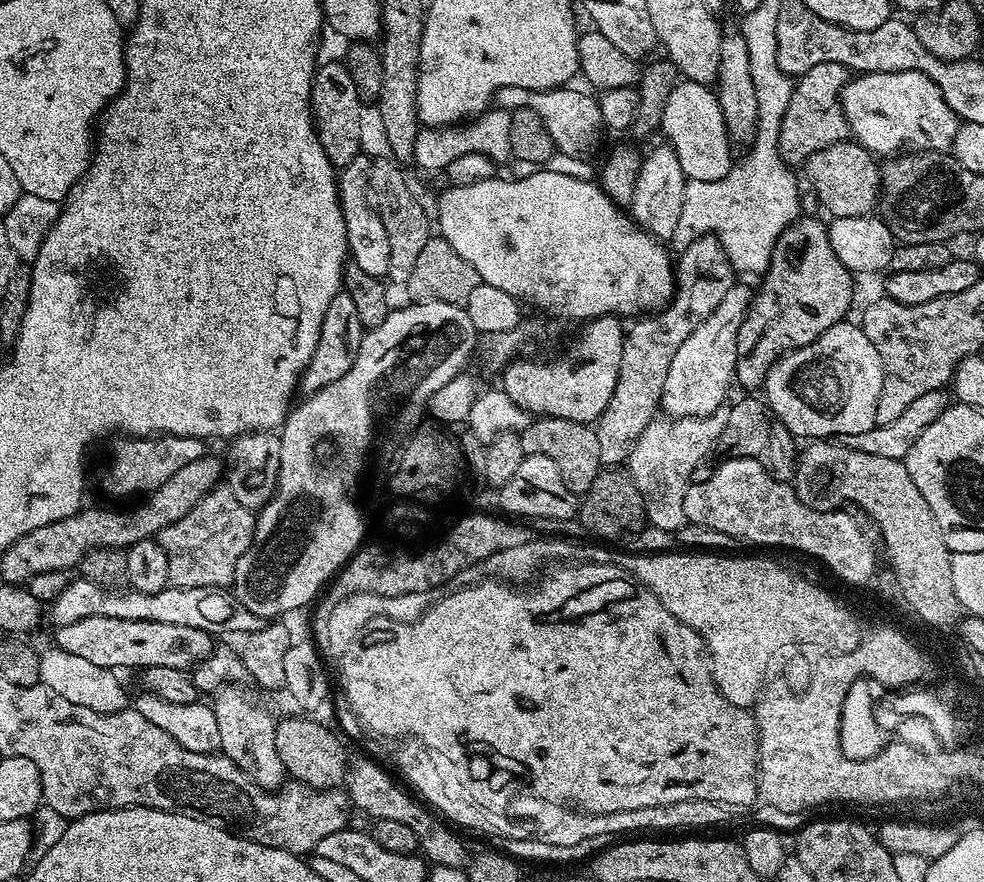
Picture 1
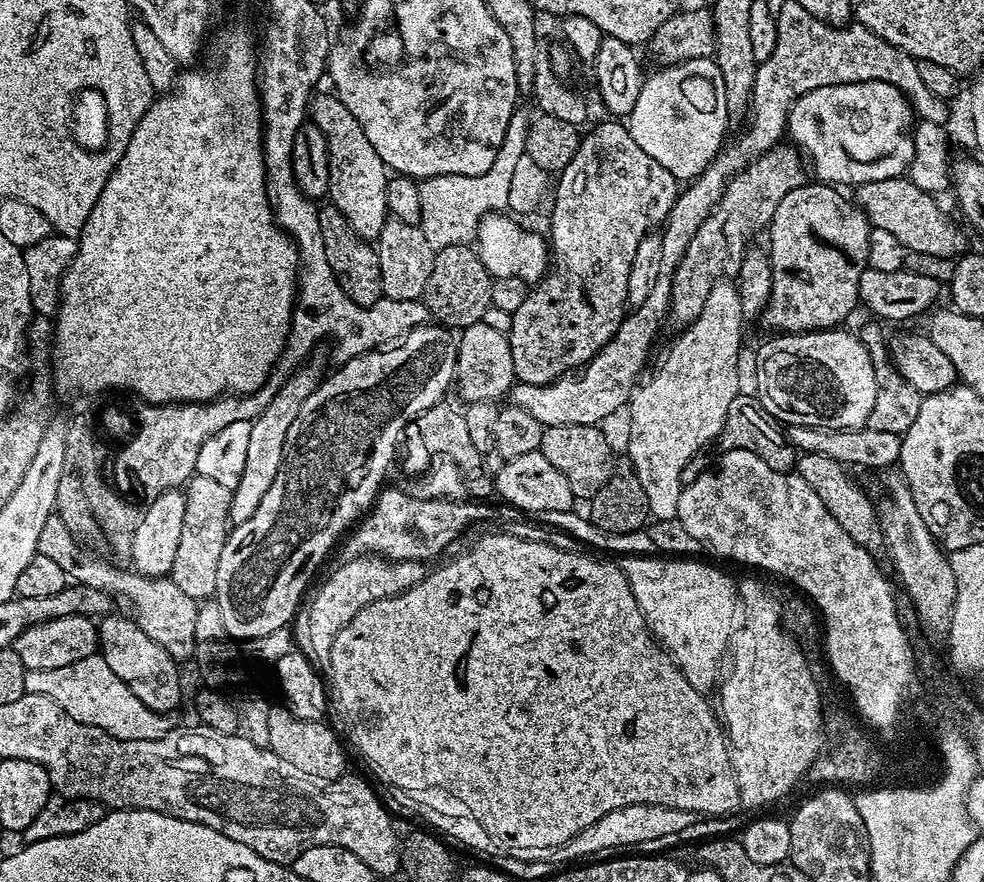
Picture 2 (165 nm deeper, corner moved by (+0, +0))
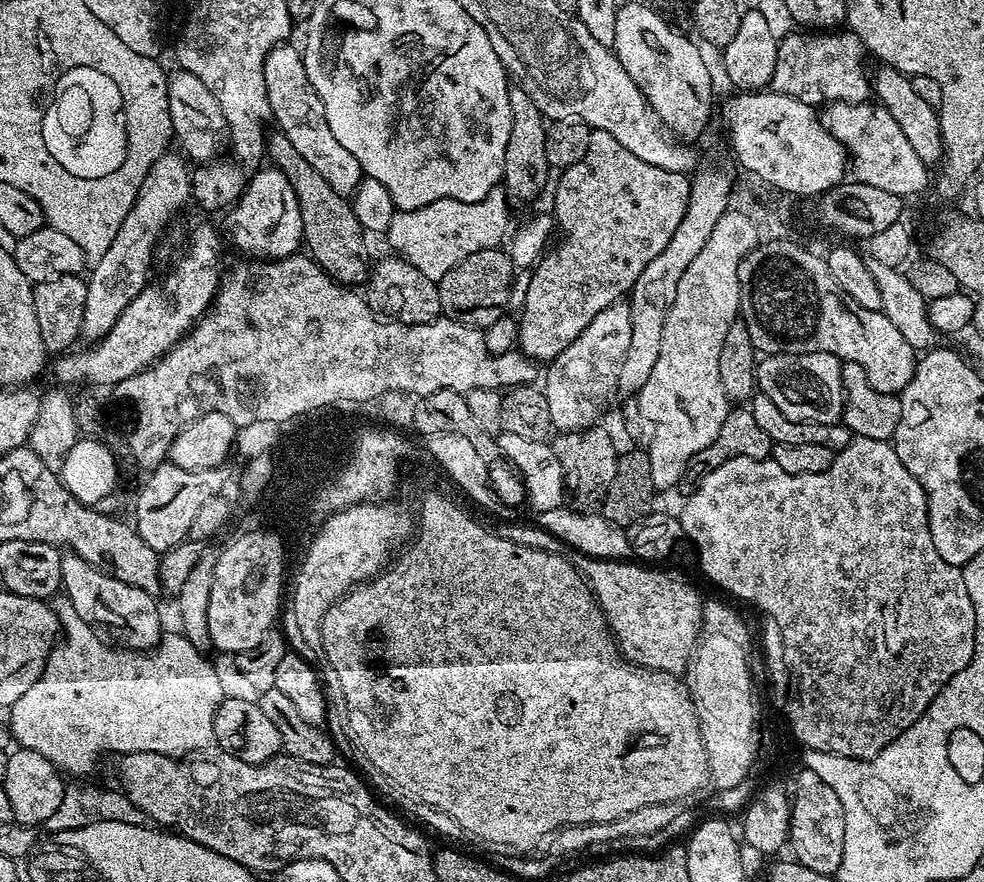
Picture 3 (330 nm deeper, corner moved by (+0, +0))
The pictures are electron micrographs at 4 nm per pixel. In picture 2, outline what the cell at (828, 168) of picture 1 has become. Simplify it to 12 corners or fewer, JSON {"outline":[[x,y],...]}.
{"outline":[[895,176],[855,185],[869,225],[947,260],[964,232],[935,195]]}

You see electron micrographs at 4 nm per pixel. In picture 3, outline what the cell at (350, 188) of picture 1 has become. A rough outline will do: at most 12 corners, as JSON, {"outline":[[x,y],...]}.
{"outline":[[292,42],[264,59],[278,131],[344,197],[365,175]]}

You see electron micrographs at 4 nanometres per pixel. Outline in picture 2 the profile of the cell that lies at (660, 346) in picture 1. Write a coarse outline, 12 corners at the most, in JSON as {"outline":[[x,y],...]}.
{"outline":[[784,142],[724,189],[672,275],[670,320],[695,322],[738,276],[748,227],[806,182]]}

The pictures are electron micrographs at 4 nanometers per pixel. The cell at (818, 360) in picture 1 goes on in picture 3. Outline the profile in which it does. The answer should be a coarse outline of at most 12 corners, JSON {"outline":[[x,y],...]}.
{"outline":[[774,354],[756,385],[786,414],[835,424],[844,414],[834,354]]}

